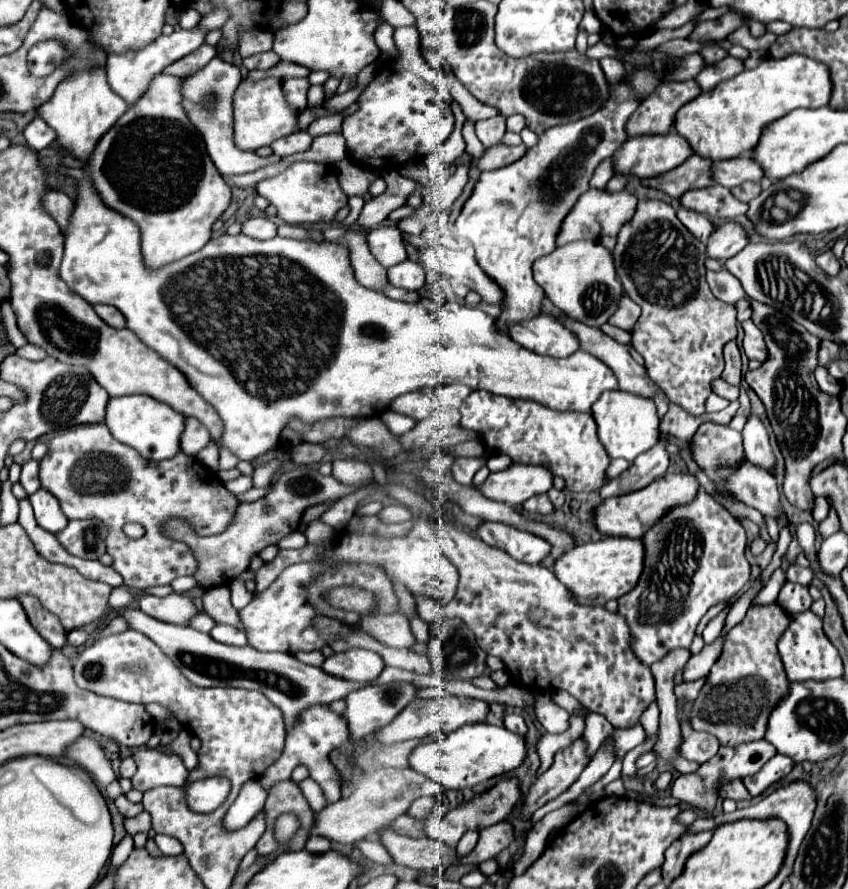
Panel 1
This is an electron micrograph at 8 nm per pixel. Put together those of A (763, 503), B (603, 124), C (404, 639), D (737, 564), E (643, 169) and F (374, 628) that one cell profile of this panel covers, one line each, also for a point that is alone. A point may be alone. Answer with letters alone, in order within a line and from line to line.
A
B
C F
D
E

